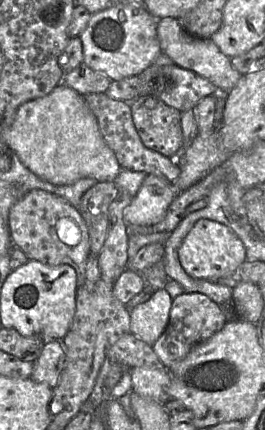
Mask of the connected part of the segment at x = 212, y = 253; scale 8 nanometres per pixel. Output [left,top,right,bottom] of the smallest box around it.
[178,219,246,281]

